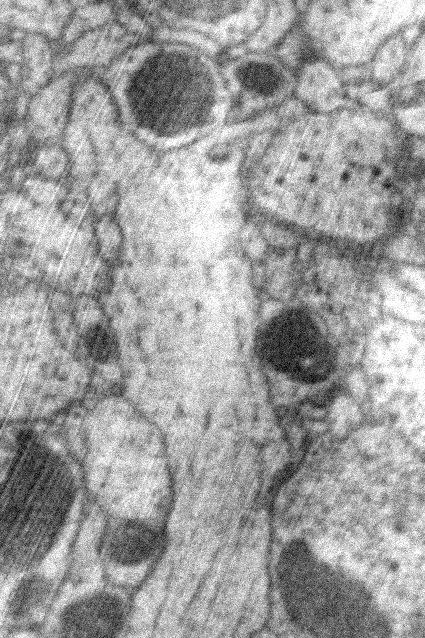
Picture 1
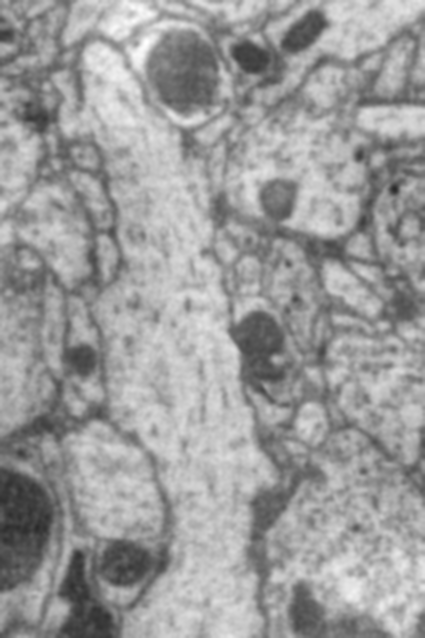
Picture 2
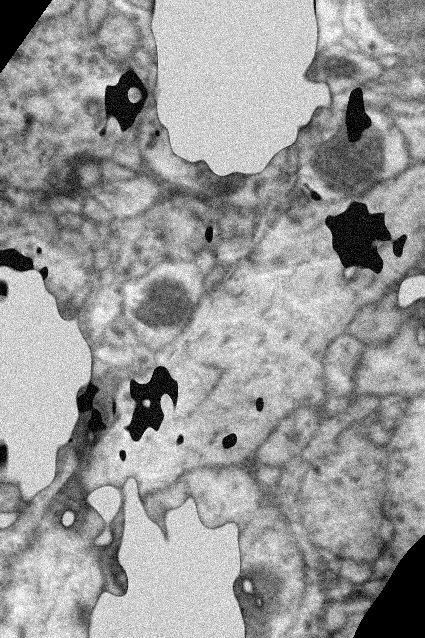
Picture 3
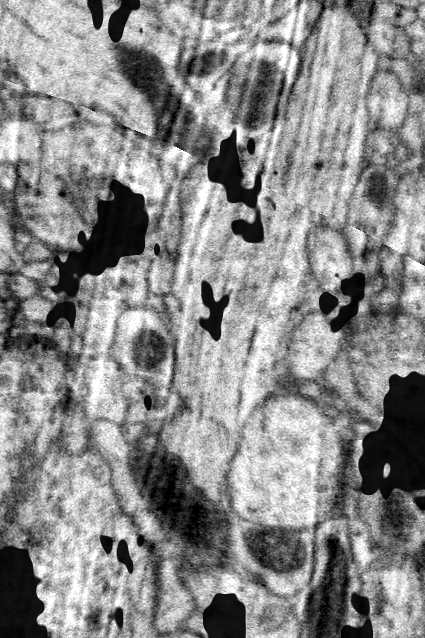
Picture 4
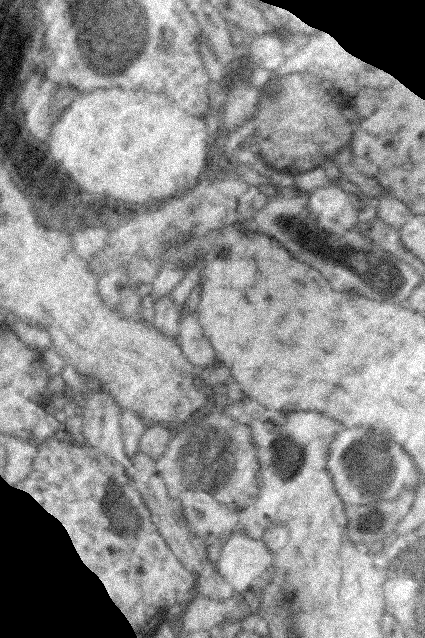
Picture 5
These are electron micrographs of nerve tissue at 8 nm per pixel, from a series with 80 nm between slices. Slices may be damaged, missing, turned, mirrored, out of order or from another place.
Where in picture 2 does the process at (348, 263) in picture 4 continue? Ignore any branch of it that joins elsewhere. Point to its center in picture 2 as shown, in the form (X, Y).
(108, 257)

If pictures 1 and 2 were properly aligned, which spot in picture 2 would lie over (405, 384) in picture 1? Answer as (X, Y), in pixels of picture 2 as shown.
(365, 385)

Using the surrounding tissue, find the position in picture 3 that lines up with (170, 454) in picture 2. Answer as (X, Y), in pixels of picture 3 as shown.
(177, 462)

